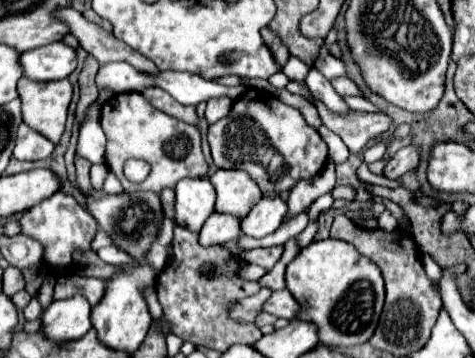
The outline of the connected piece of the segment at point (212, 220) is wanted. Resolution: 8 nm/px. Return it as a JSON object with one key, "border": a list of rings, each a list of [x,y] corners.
{"border":[[[212,213],[202,231],[200,231],[200,243],[206,247],[210,245],[224,245],[228,241],[234,241],[240,235],[240,217],[228,215],[228,213]]]}

